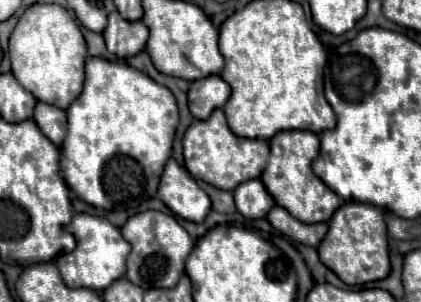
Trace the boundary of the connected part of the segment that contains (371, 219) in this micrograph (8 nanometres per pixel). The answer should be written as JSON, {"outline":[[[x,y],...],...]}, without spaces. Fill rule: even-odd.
{"outline":[[[345,202],[329,220],[327,238],[323,238],[317,250],[321,262],[349,286],[383,280],[389,274],[389,244],[383,210],[371,204]]]}

